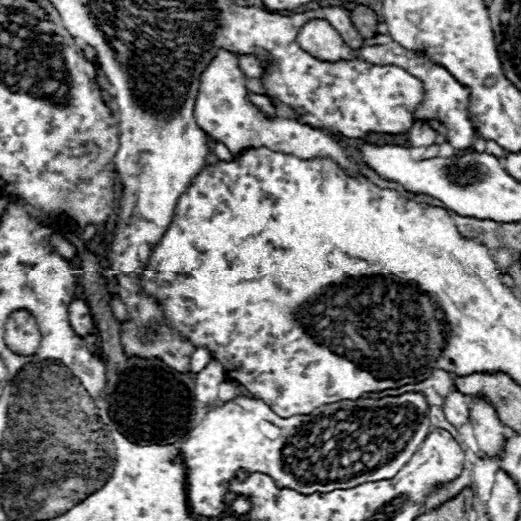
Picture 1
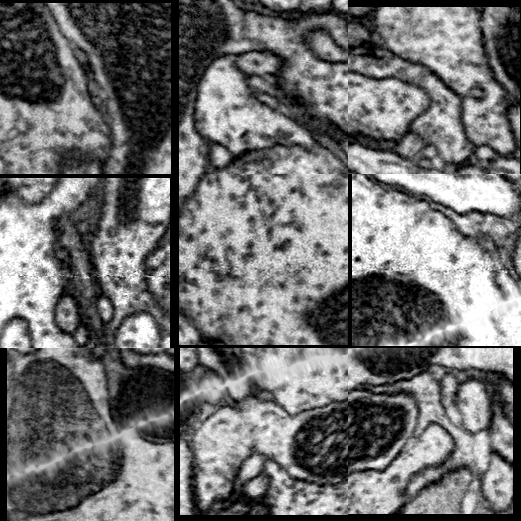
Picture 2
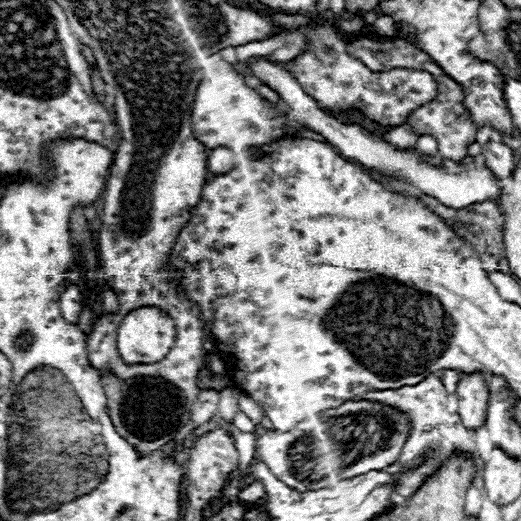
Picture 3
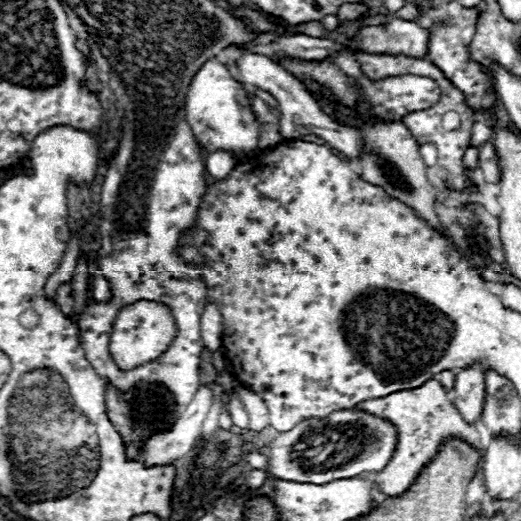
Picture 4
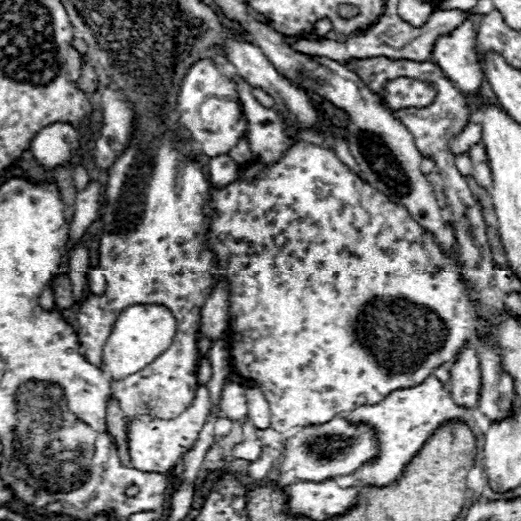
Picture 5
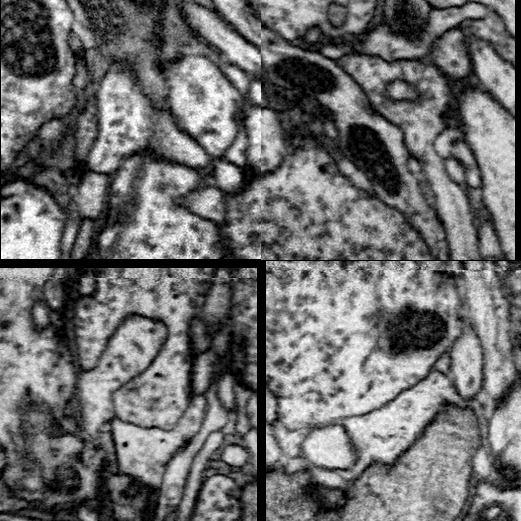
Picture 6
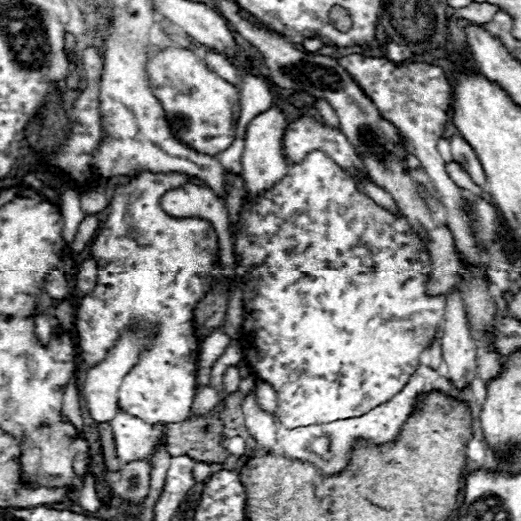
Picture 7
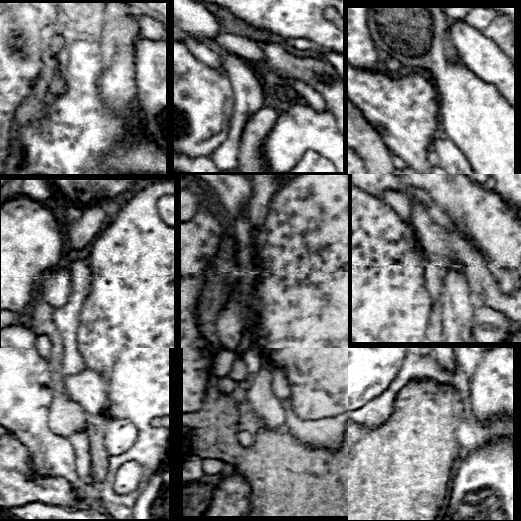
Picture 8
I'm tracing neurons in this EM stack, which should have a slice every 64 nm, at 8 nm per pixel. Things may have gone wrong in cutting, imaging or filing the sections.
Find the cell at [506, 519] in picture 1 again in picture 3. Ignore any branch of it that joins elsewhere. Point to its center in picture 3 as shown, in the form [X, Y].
[505, 478]

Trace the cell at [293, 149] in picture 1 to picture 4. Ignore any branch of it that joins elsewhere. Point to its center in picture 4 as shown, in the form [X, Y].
[220, 115]

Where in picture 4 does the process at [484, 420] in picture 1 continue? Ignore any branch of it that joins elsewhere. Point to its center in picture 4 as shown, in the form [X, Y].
[469, 390]

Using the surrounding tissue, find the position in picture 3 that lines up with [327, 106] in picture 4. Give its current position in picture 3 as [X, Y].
[326, 102]

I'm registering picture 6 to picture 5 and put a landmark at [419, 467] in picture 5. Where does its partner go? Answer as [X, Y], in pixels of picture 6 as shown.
[424, 466]

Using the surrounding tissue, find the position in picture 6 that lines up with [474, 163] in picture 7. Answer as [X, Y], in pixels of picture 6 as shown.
[468, 162]

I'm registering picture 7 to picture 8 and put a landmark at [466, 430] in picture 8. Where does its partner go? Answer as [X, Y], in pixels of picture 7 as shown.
[474, 431]

